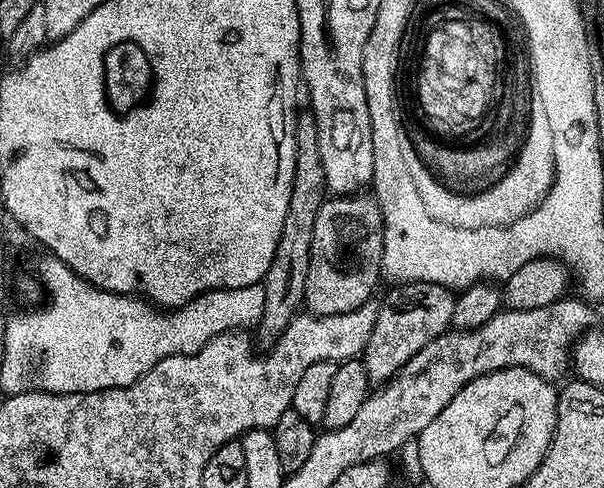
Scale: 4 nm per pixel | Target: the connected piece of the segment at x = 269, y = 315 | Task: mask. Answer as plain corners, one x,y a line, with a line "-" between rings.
304,109
304,110
301,110
299,114
297,114
296,128
294,129
294,181
292,182
292,188
290,189
290,205
286,209
286,221
282,225
282,237
278,237
278,249
274,249
274,261
270,261
270,269
267,271
266,274
264,274
264,277
262,280
264,284
264,292
266,293
266,305
262,305
262,317
260,318
260,322
258,326
255,328
255,331
257,330
256,331
257,336
255,335
255,338
258,340
258,343
259,343
258,338
260,338
260,343
262,346
264,346
261,348
264,348
264,349
271,348
272,344
276,342
277,337
280,336
282,332
286,329
286,325
290,325
290,321
292,320
292,318
294,318
295,315
301,314
302,308
304,307
304,290
306,289
306,273
310,269
310,249
312,248
312,242
314,241
314,221
318,221
318,209
322,209
322,205
324,204
327,191
328,191
328,186
326,185
326,169
322,169
322,153
318,153
318,125
316,124
316,118
313,117
311,110

